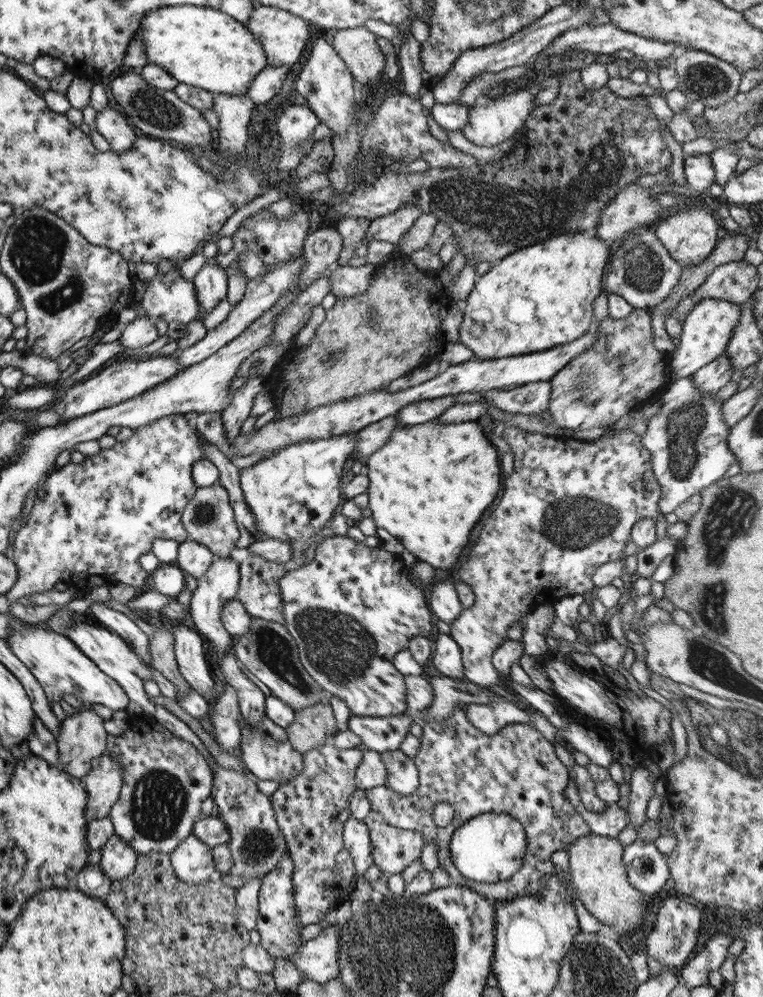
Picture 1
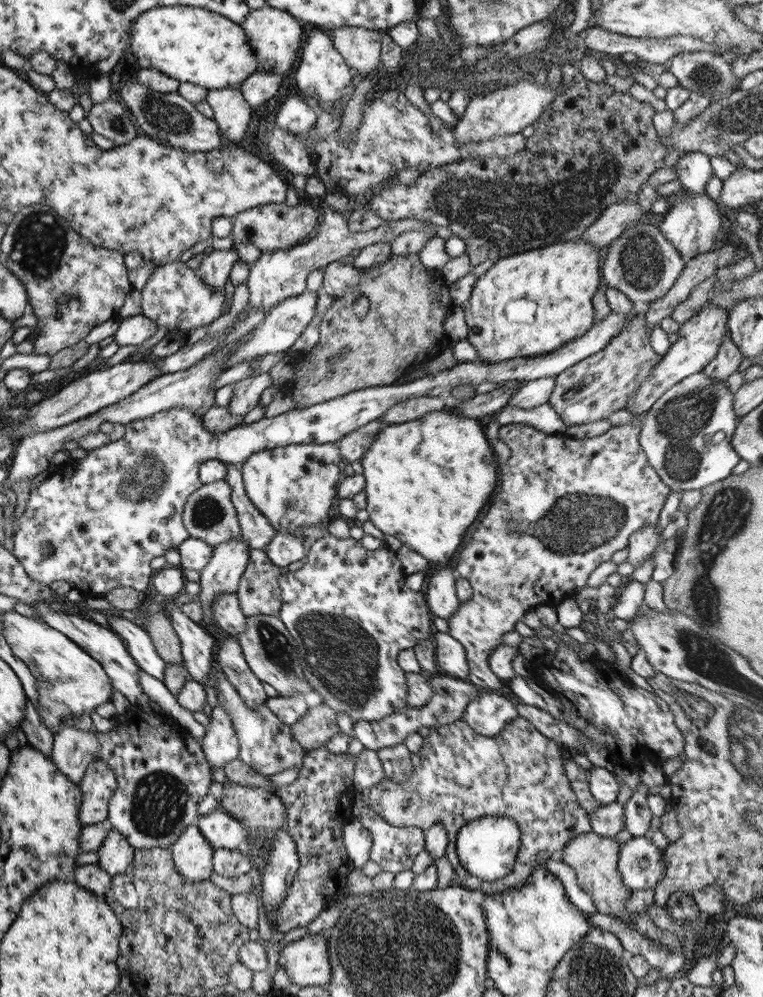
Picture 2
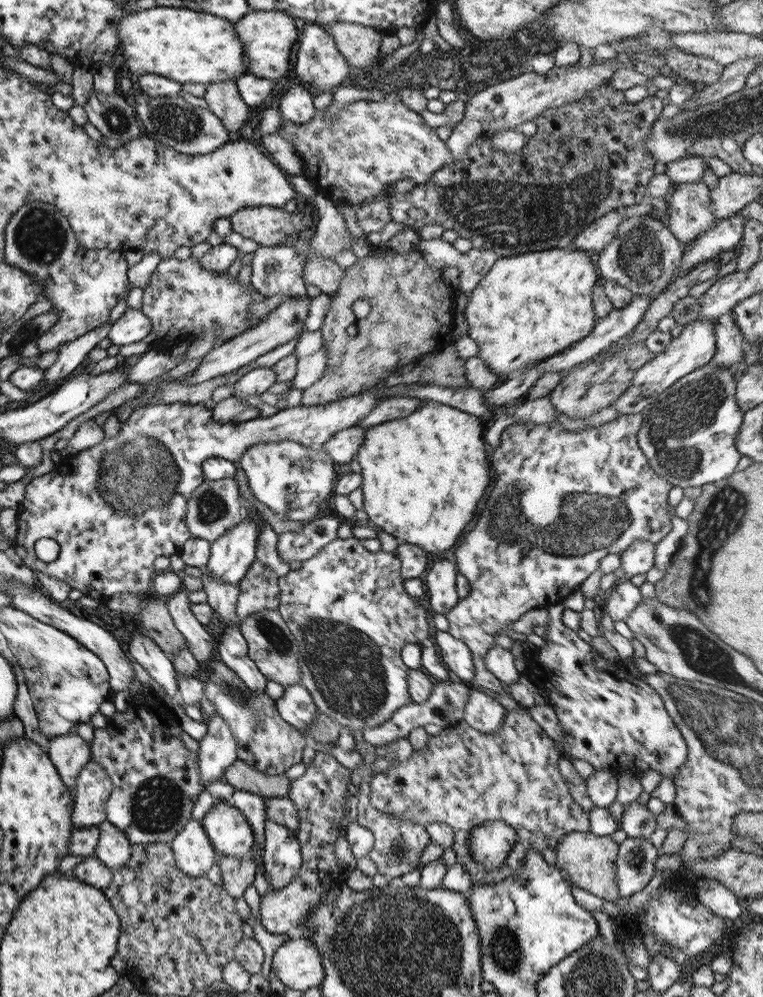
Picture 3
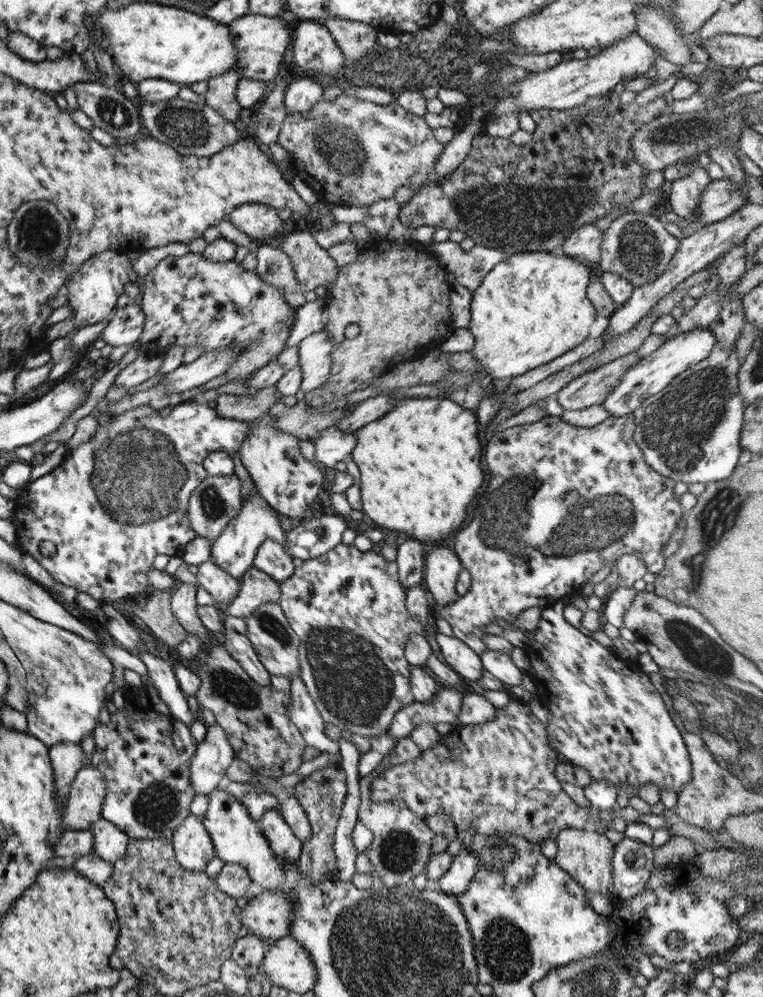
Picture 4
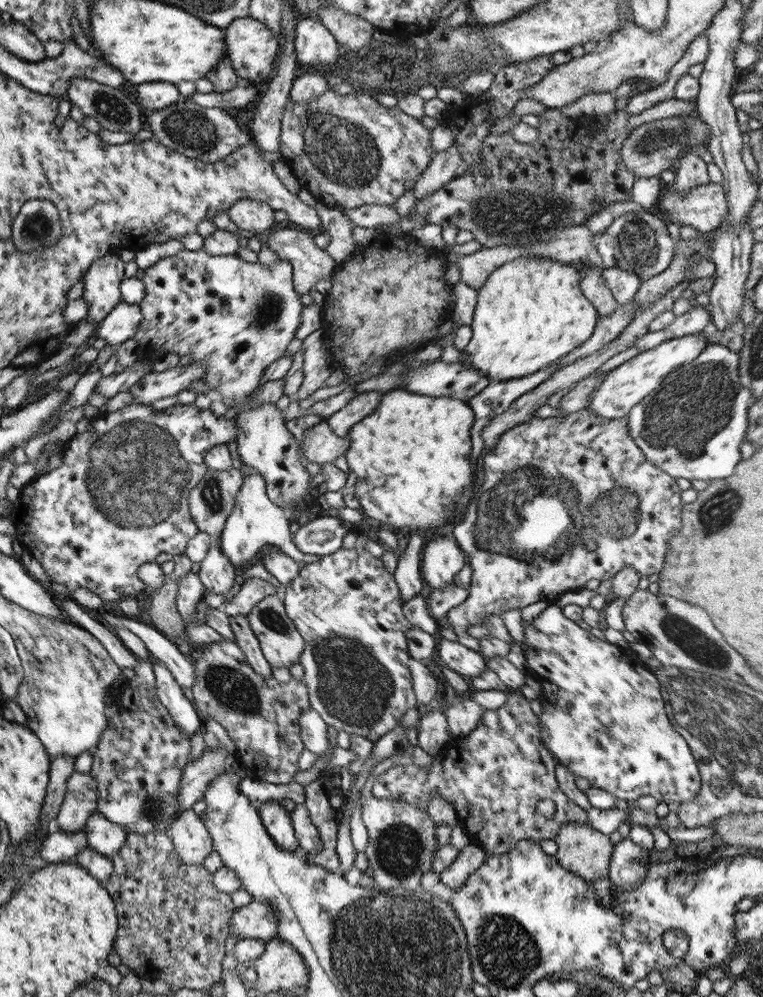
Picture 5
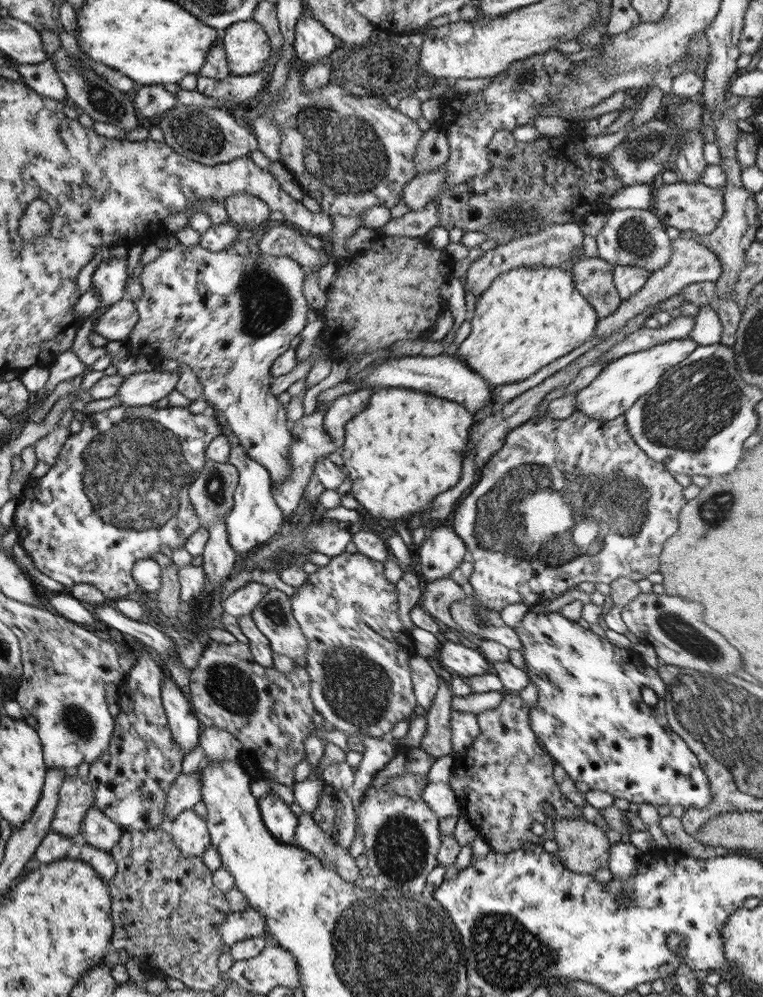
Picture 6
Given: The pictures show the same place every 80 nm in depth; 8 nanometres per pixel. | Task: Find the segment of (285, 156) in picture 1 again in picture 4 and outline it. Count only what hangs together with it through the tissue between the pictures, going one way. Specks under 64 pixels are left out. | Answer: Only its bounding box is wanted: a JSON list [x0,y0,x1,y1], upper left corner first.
[283,77,327,114]

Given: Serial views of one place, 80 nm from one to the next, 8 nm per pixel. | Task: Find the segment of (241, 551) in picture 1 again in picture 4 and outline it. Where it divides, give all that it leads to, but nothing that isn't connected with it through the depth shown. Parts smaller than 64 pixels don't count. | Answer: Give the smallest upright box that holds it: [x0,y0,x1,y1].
[223,566,279,618]

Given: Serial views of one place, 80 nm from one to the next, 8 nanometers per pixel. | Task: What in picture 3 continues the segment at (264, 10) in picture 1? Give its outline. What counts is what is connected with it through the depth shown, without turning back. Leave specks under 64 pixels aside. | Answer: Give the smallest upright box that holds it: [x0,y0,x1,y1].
[232,8,298,79]

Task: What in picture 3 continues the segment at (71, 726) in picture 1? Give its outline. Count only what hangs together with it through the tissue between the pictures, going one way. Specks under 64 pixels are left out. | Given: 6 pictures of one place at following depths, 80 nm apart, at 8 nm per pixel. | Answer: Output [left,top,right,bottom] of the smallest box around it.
[45,731,91,791]

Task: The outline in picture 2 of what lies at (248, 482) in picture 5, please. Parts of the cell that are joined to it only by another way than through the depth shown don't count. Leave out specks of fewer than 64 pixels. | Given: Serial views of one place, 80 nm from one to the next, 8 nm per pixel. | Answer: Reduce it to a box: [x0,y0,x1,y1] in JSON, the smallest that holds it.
[197,536,250,628]

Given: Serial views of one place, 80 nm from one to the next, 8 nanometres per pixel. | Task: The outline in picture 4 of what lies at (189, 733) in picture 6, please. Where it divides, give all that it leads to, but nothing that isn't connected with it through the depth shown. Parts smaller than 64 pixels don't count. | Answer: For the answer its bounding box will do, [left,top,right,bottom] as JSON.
[135,653,196,726]

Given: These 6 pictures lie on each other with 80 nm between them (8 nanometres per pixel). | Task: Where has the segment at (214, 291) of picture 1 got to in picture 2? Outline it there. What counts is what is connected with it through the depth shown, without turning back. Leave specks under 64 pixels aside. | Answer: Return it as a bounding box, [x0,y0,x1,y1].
[195,247,236,290]

